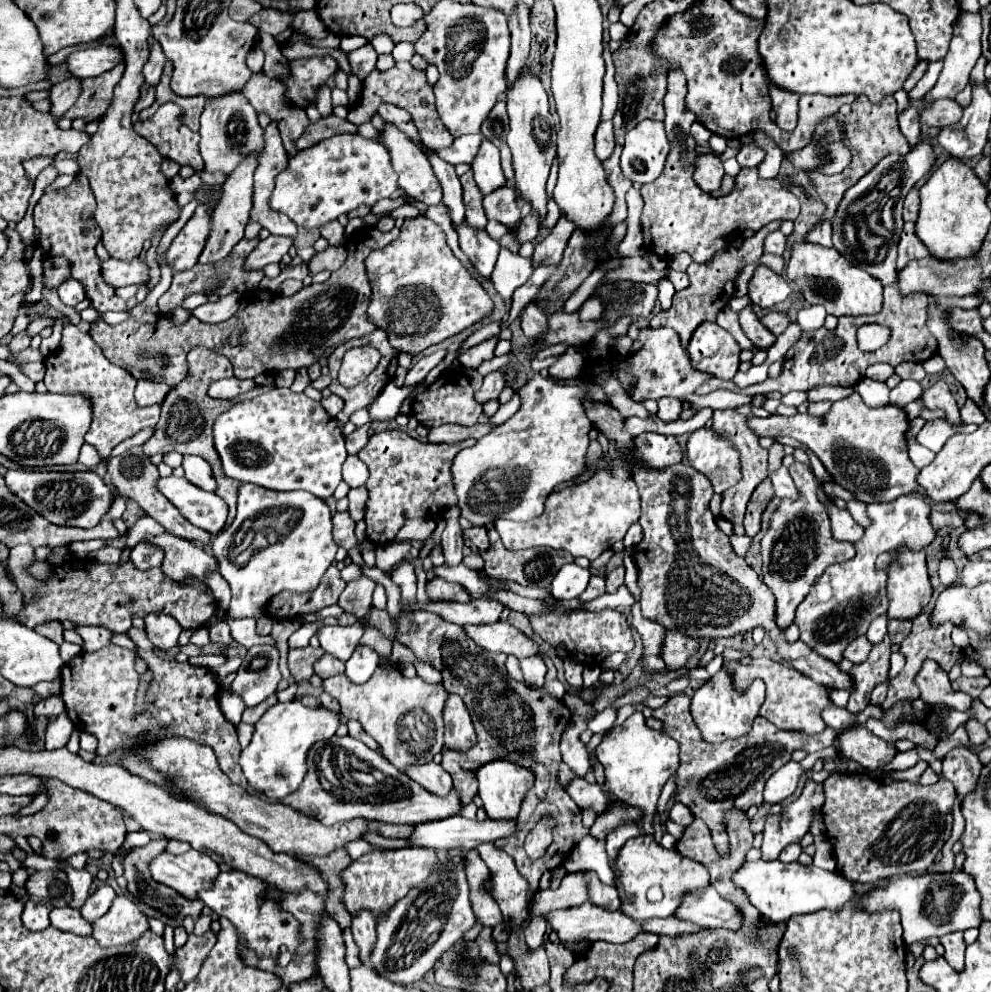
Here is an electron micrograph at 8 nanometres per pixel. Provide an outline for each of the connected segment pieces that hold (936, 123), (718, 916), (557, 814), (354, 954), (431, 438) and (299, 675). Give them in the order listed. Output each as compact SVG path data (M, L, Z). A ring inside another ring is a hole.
M941 99L921 111L921 123L943 129L955 125L955 121L959 121L961 115L963 115L963 107L959 107L953 99Z
M707 887L701 895L685 895L677 917L703 927L721 927L733 931L741 929L745 921L743 913L739 913L739 907L723 899L713 887Z
M373 611L367 621L367 627L377 627L385 639L399 641L401 645L409 647L419 659L429 661L433 667L437 667L437 671L441 671L443 675L443 687L461 695L461 699L467 703L469 713L473 717L475 731L477 731L477 745L467 755L443 749L443 763L441 763L441 767L453 777L455 791L459 793L459 799L463 801L463 805L471 803L477 795L475 773L487 761L499 759L499 749L513 749L513 753L517 753L516 765L531 769L531 773L535 775L535 785L531 791L527 791L521 805L517 833L509 835L507 839L503 837L495 841L497 847L501 847L505 853L513 857L519 873L527 879L527 883L531 885L531 891L535 893L541 875L545 871L551 871L563 865L563 861L569 855L569 849L573 849L589 831L581 823L581 809L575 805L571 797L567 797L563 789L557 787L558 769L562 762L560 740L572 718L571 712L561 699L550 695L545 689L531 689L523 683L517 683L505 677L507 655L479 649L463 633L459 625L447 623L435 613L417 611L417 613L411 613L411 617L405 617L405 613L399 613L399 619L393 621L389 611ZM541 813L551 813L561 825L555 833L555 843L551 851L545 857L531 861L527 853L523 851L523 841L525 841L525 835L535 827L537 817L541 817Z
M349 929L343 931L343 939L345 939L345 947L347 947L347 965L349 965L349 967L361 965L361 961L359 961L359 947L355 945L355 941L353 941Z
M489 423L485 425L473 425L473 427L461 427L461 425L441 425L441 427L433 427L429 429L427 441L429 443L459 443L463 439L481 439L483 435L487 435L493 427Z
M303 647L303 649L291 649L289 651L289 669L295 681L309 679L313 675L313 663L325 653L323 647L313 649L313 647Z

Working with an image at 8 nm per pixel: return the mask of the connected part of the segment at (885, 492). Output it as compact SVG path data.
M851 393L849 397L835 401L831 411L823 417L807 417L807 413L797 413L793 417L771 415L767 419L749 417L749 427L761 437L769 435L777 439L789 435L805 443L821 459L831 479L851 491L861 503L893 501L917 487L919 469L909 459L905 441L909 421L901 407L867 407L859 393Z

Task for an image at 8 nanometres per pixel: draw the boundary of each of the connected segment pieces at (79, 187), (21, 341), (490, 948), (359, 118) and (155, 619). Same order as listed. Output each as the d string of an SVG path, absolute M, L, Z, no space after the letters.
M79 173L69 187L43 195L35 205L35 227L41 229L39 245L51 257L71 259L73 279L83 283L85 297L91 301L91 307L95 307L99 315L103 315L105 311L129 311L123 299L115 297L113 287L105 285L101 277L99 269L101 261L95 255L95 245L101 239L101 229L95 225L93 213L95 213L95 195L89 187L89 179L83 173Z
M21 331L21 333L17 333L17 335L13 335L13 341L9 343L9 349L13 351L13 353L19 353L19 351L23 351L23 349L27 349L29 345L31 345L31 335L27 333L27 331Z
M483 927L483 931L481 931L481 935L479 937L483 937L483 957L485 957L485 961L489 961L489 963L499 963L499 951L497 951L497 941L493 939L493 935L491 935L491 927Z
M395 63L393 69L381 73L381 71L373 71L365 77L363 81L363 91L361 91L361 105L357 103L349 115L347 115L347 121L355 123L355 125L361 125L361 123L367 123L371 121L373 115L377 115L377 109L381 103L393 103L395 107L401 107L405 111L411 113L417 129L419 129L419 135L423 139L423 143L437 151L437 149L445 149L453 143L453 135L447 131L447 127L443 125L443 121L439 119L439 113L435 109L435 95L433 95L433 87L427 83L427 77L423 71L415 69L411 63Z
M151 613L151 615L143 617L143 621L145 621L145 633L155 647L169 651L179 645L177 637L181 633L181 625L173 617Z

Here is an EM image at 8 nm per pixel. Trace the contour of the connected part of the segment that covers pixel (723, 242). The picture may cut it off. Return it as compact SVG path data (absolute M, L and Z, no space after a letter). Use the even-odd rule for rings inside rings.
M677 67L669 73L669 85L665 95L665 129L671 139L671 153L667 157L663 173L653 181L641 187L645 199L641 227L645 237L645 251L659 257L675 257L687 251L695 263L707 263L715 257L717 251L731 245L731 241L741 235L745 229L759 231L775 219L795 221L801 205L799 199L781 185L777 179L761 179L757 169L749 169L749 185L745 189L733 189L729 195L715 199L713 195L701 191L691 173L693 173L693 155L695 141L689 137L689 127L695 121L695 115L685 105L687 79Z

